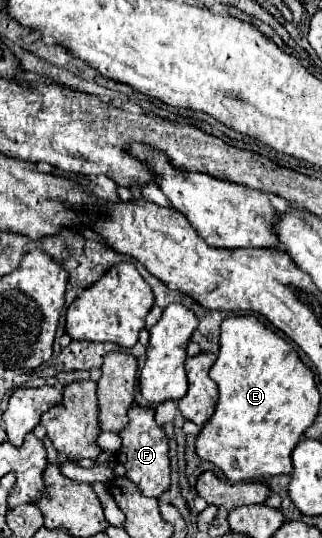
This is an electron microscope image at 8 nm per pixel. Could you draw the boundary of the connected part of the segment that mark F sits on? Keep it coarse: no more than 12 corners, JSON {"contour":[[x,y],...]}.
{"contour":[[134,405],[118,463],[148,497],[170,487],[168,439],[150,407]]}

